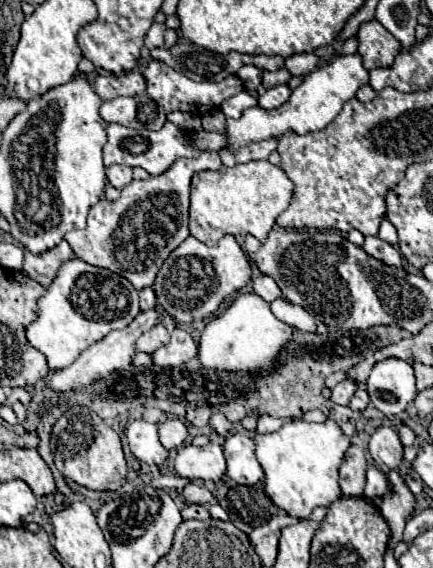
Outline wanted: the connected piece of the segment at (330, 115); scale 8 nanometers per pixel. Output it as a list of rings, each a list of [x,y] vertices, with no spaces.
[[[351,54],[351,56],[335,56],[327,66],[317,68],[313,72],[309,72],[303,80],[301,86],[297,86],[289,100],[275,108],[275,110],[261,110],[259,106],[245,110],[245,114],[241,114],[239,120],[227,118],[227,128],[225,128],[225,138],[227,138],[227,150],[229,152],[237,152],[241,146],[247,146],[249,142],[261,142],[261,140],[269,140],[269,138],[281,138],[289,132],[293,134],[307,134],[313,130],[321,130],[325,128],[329,122],[333,122],[333,118],[341,112],[343,104],[355,96],[355,92],[365,86],[369,82],[369,72],[363,68],[361,64],[361,56],[359,54]]]

